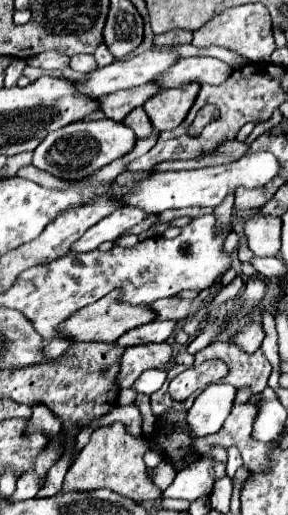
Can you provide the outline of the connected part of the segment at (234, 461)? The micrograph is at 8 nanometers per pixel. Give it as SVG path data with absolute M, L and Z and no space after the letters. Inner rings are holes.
M230 448L228 450L228 476L230 476L230 479L234 479L236 470L242 468L242 466L244 466L244 462L242 462L240 452L236 448Z

